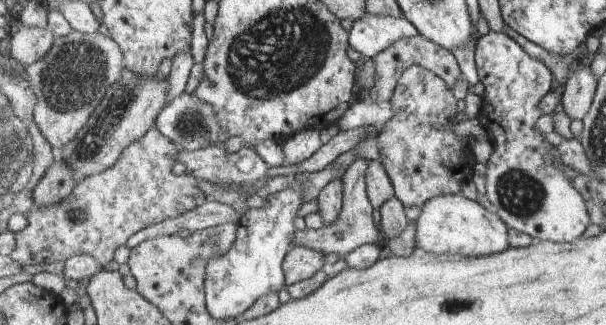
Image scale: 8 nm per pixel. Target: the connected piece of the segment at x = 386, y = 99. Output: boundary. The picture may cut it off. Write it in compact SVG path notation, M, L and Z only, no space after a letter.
M422 35L397 40L390 48L380 52L380 54L375 57L375 61L377 62L375 85L371 90L369 101L376 102L381 106L390 104L390 100L392 100L396 87L399 84L400 77L403 76L404 71L408 67L412 67L414 64L420 65L440 75L440 78L443 78L449 87L454 86L456 80L463 77L460 76L462 72L460 72L460 66L458 66L456 56L447 48L436 44L433 40L423 37Z

